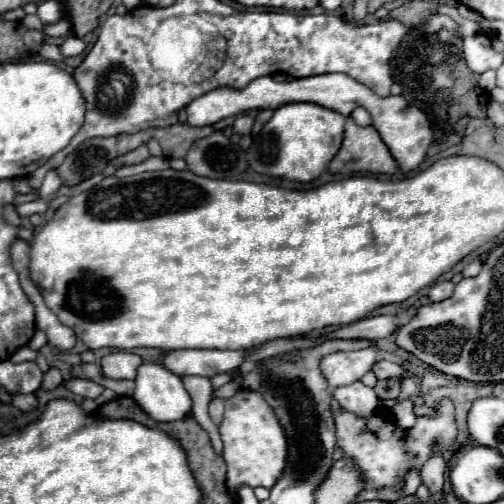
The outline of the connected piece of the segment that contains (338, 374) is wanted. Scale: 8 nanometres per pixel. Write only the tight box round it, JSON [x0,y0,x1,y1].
[320,347,376,389]

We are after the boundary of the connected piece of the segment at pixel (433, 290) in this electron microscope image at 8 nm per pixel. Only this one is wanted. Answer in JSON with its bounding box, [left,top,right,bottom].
[428,281,454,301]

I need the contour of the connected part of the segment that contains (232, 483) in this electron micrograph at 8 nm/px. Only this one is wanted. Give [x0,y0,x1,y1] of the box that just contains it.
[220,389,286,491]

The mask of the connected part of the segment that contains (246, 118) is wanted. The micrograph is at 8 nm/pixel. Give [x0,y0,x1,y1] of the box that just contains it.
[234,115,254,135]

